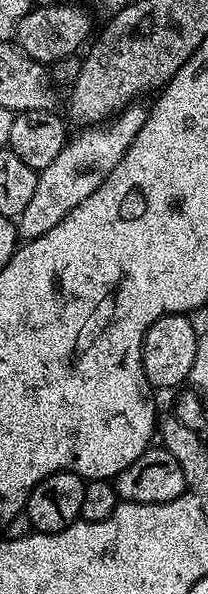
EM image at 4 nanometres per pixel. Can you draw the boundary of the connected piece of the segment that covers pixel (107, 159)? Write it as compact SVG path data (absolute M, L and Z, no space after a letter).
M139 105L126 106L114 118L80 129L83 131L68 141L57 160L53 160L49 168L38 171L37 189L33 191L33 197L25 207L25 212L21 212L17 220L17 234L20 239L30 240L45 236L49 228L61 224L61 220L65 220L65 216L69 216L69 212L73 212L73 208L81 204L81 200L89 200L89 196L97 192L104 180L111 177L113 168L117 168L121 156L125 156L147 119L148 107Z

